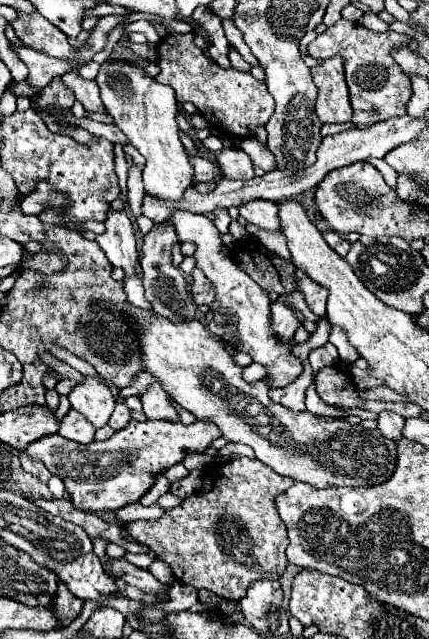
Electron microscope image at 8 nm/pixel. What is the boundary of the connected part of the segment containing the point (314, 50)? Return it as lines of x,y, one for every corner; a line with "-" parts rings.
341,17
335,25
327,27
325,33
317,35
307,45
307,53
313,59
333,57
333,55
341,55
345,59
345,79
347,79
351,107
353,107
351,121
357,129
367,129
367,127
375,125
377,121
385,121
385,119
407,113
407,101
413,95
411,81
399,69
399,65
395,65
391,51
399,49
403,45
409,45
409,43
411,43
409,35
401,35
401,33
393,33
393,31
375,33
357,21
347,21

